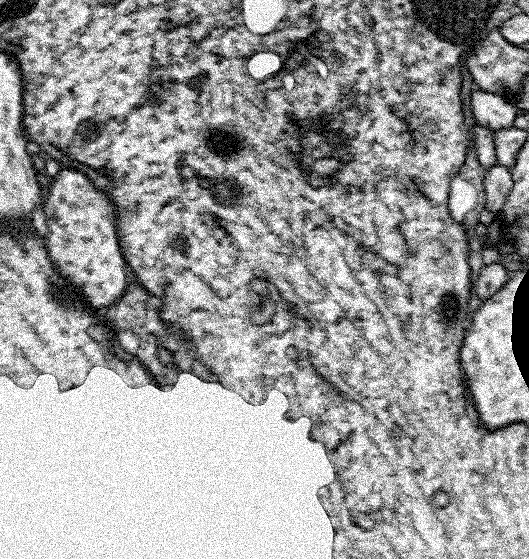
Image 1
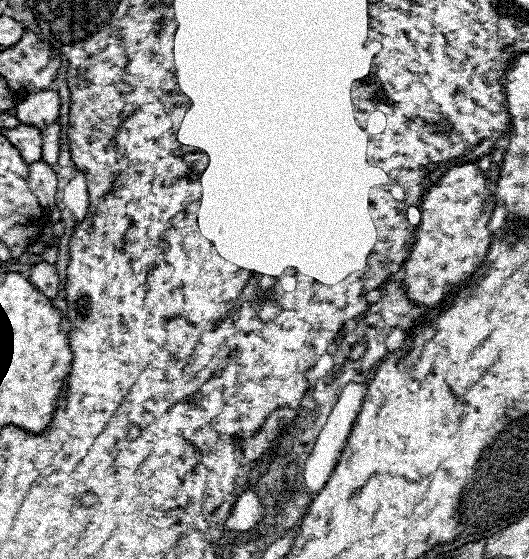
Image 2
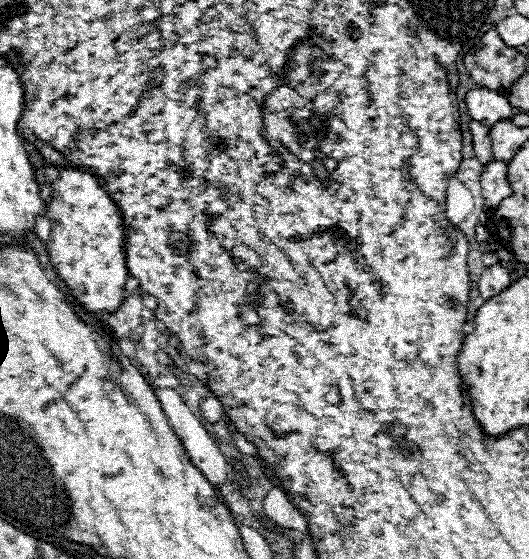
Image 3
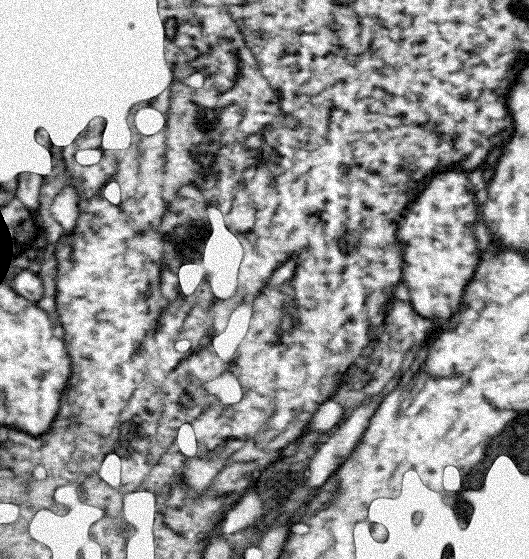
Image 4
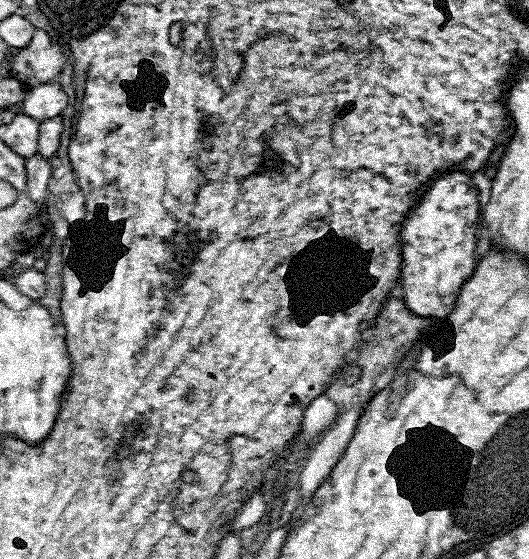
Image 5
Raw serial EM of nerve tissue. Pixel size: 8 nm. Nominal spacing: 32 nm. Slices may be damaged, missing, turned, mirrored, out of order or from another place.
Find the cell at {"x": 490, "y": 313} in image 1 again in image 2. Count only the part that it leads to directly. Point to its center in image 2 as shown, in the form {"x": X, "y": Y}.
{"x": 19, "y": 358}

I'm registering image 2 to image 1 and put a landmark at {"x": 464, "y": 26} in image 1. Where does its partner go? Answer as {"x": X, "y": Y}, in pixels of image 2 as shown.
{"x": 59, "y": 27}

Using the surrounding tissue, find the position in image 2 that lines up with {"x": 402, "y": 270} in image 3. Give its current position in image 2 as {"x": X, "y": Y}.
{"x": 127, "y": 267}

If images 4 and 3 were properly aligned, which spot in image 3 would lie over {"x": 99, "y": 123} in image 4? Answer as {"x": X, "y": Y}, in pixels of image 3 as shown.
{"x": 425, "y": 127}

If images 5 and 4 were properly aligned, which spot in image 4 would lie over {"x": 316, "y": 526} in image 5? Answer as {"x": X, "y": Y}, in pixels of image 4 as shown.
{"x": 322, "y": 521}

